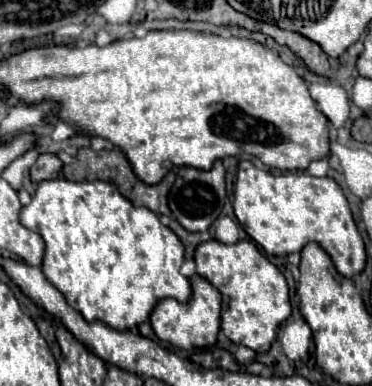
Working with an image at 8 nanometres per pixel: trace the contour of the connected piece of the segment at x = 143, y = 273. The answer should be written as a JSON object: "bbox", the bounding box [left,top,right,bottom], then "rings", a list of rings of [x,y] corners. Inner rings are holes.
{"bbox":[20,179,192,331],"rings":[[[52,179],[52,181],[42,181],[30,201],[30,205],[26,205],[20,213],[20,223],[30,229],[30,231],[36,231],[38,235],[42,235],[42,239],[46,241],[46,253],[44,253],[44,263],[42,263],[42,273],[46,275],[46,279],[64,295],[64,299],[68,301],[68,305],[72,305],[78,313],[82,313],[82,317],[92,323],[92,321],[100,321],[116,331],[126,331],[126,329],[134,329],[138,327],[140,323],[148,321],[152,309],[156,307],[158,301],[162,299],[178,299],[180,303],[184,301],[190,301],[192,297],[192,287],[190,287],[190,279],[184,277],[180,273],[180,267],[184,263],[184,245],[182,241],[174,235],[174,231],[170,227],[164,227],[158,219],[156,213],[152,213],[150,209],[146,207],[134,207],[120,191],[114,183],[108,183],[108,181],[68,181],[68,179]]]}

